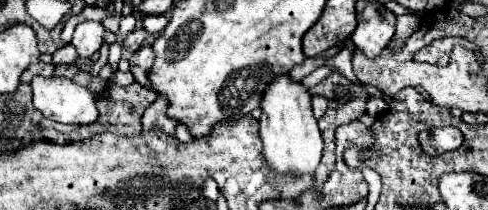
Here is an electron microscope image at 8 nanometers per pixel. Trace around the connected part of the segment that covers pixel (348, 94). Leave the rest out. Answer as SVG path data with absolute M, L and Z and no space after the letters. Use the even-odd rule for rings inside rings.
M331 72L331 74L329 74L323 82L319 82L315 88L309 88L309 92L311 92L311 94L325 96L325 98L329 100L329 108L327 108L325 116L319 118L319 128L321 128L321 138L323 138L323 142L325 142L325 148L323 148L321 164L319 164L317 172L315 172L315 186L317 186L317 192L321 194L325 180L329 178L329 174L331 174L333 168L335 168L335 128L339 128L339 126L343 126L343 124L349 124L349 122L357 120L361 114L365 114L365 102L367 102L367 98L369 98L369 94L367 94L361 86L349 82L347 78L343 78L343 76L337 74L337 72Z

